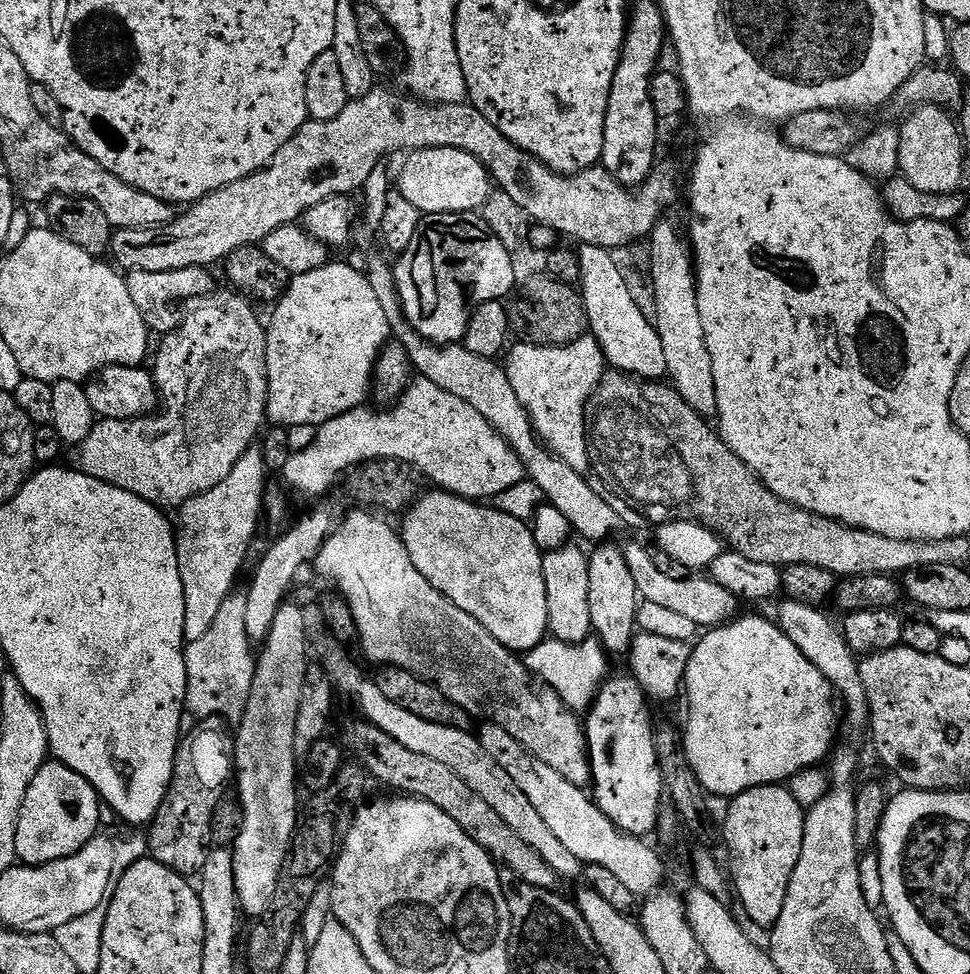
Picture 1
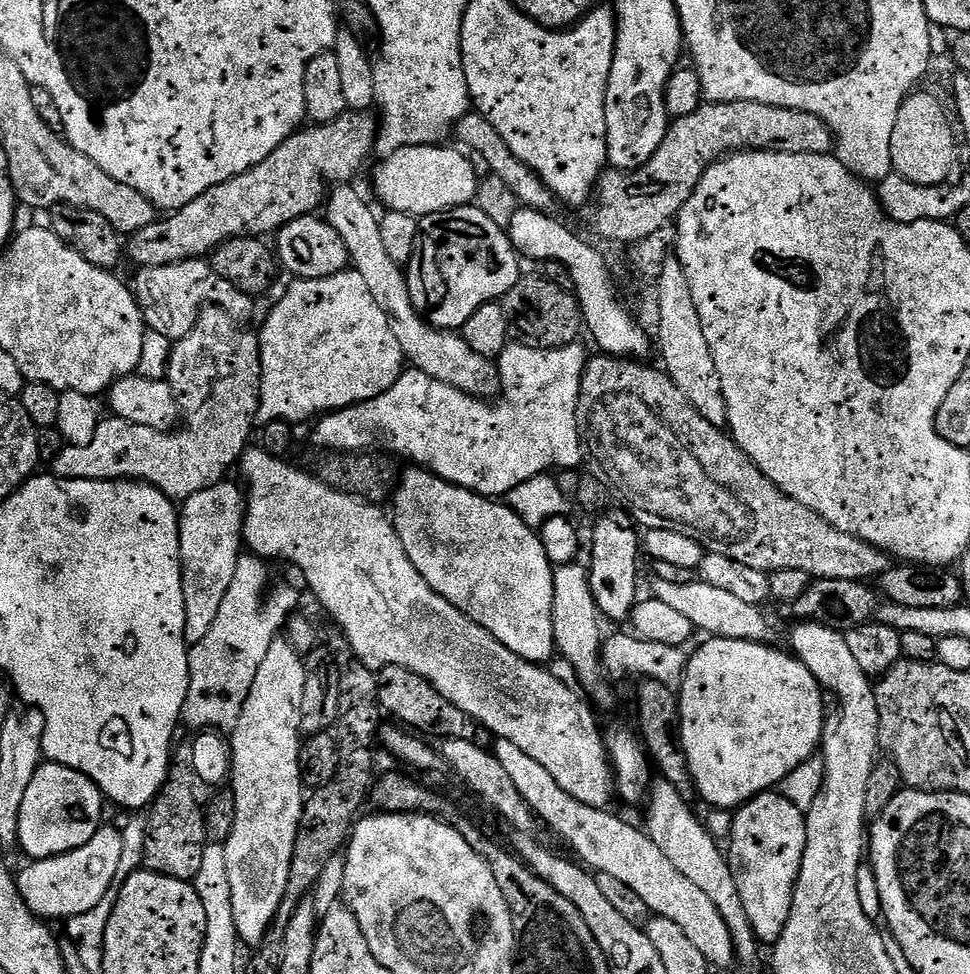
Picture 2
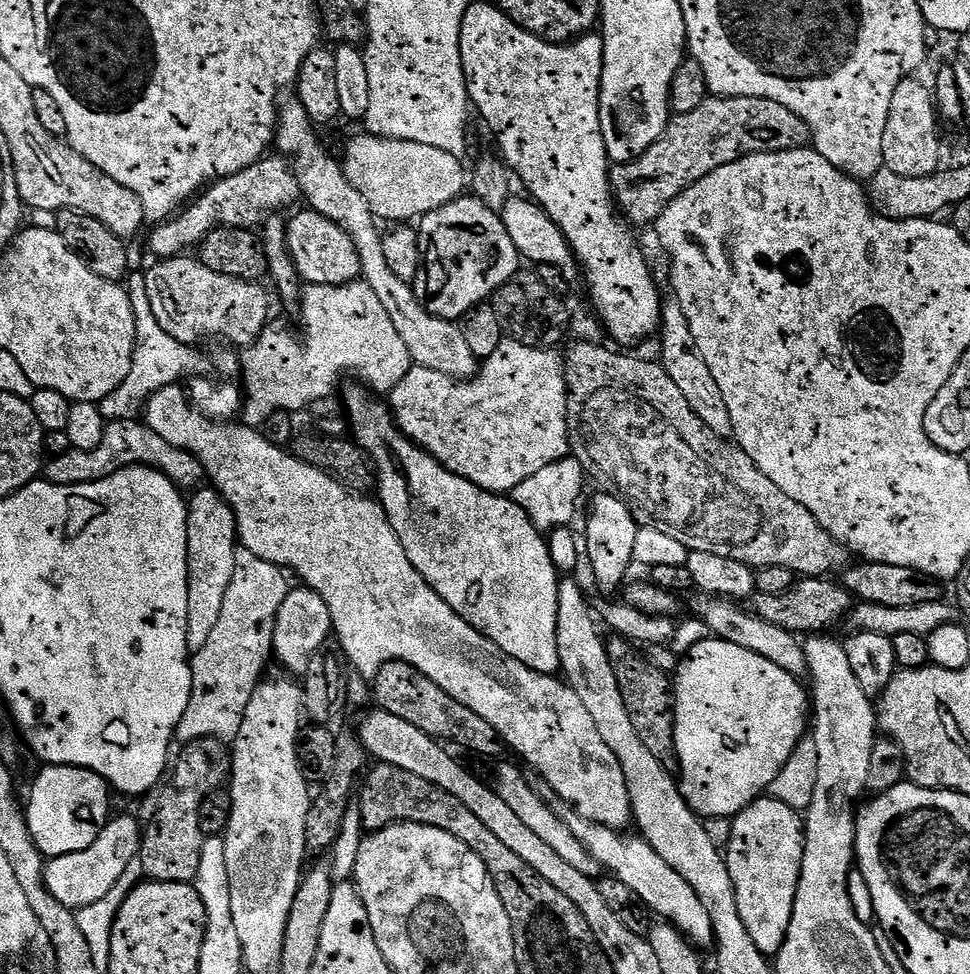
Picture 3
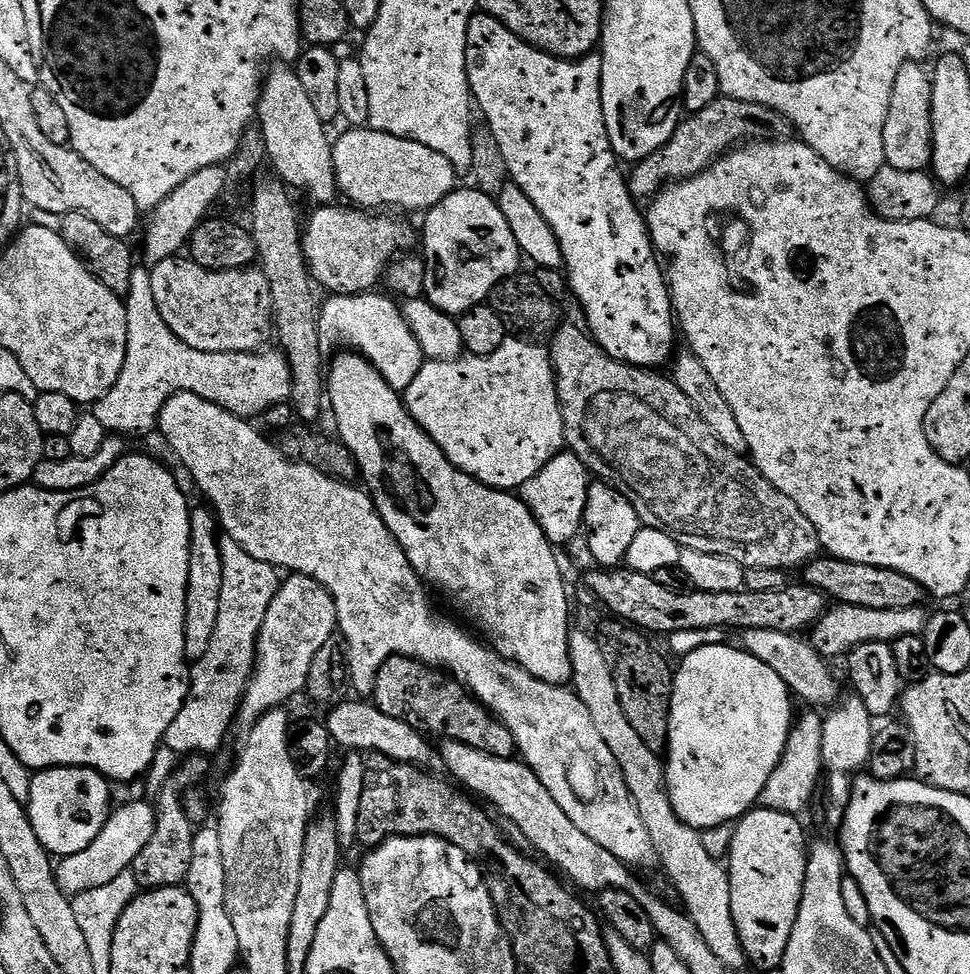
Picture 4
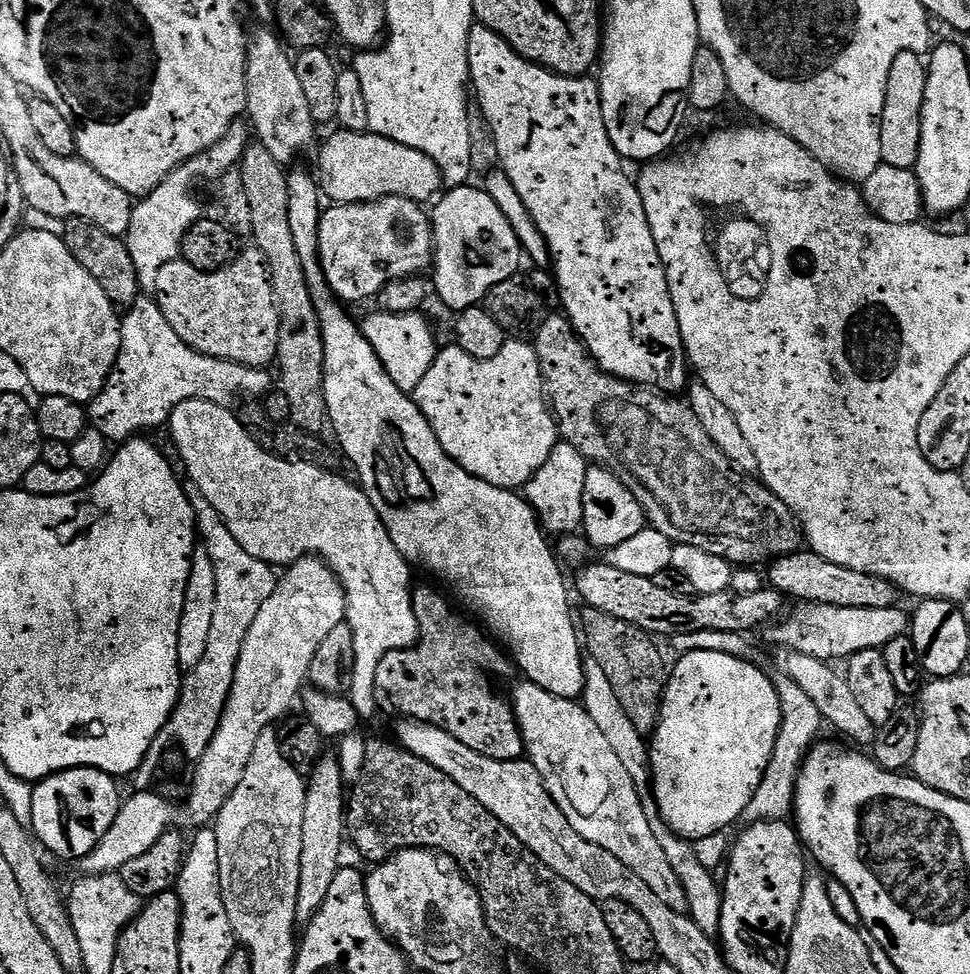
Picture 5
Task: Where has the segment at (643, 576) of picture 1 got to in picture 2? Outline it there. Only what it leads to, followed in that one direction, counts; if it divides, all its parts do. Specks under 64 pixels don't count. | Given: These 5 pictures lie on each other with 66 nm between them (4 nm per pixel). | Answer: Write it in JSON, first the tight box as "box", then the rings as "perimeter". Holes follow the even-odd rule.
{"box":[651,578,776,645],"perimeter":[[[699,578],[691,582],[662,582],[653,579],[651,595],[658,602],[666,602],[667,605],[683,616],[689,618],[693,629],[697,633],[705,632],[708,638],[719,638],[721,640],[754,640],[761,644],[775,645],[776,632],[768,621],[768,616],[761,605],[741,602],[737,596],[723,591],[715,586],[702,582]]]}

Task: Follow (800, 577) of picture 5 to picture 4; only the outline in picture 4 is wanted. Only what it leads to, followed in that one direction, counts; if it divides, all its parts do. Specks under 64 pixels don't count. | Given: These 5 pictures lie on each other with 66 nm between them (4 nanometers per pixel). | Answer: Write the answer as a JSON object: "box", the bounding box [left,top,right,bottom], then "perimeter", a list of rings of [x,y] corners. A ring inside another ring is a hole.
{"box":[802,554,925,610],"perimeter":[[[821,554],[809,560],[802,569],[803,583],[823,592],[836,604],[862,606],[870,610],[906,610],[918,608],[925,603],[924,587],[914,578],[906,578],[906,574],[898,574],[898,570],[886,570],[878,566],[862,566],[858,562],[838,560],[835,556]]]}

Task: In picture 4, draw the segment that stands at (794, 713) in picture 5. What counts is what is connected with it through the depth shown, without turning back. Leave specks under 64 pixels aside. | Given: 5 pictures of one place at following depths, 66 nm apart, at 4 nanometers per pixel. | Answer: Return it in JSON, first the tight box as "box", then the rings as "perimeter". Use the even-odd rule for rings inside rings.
{"box":[758,710,824,816],"perimeter":[[[804,710],[795,717],[792,729],[786,742],[786,750],[782,750],[782,758],[778,758],[778,766],[774,766],[774,774],[770,774],[766,786],[762,786],[758,804],[761,808],[778,810],[782,814],[800,816],[812,804],[816,796],[816,787],[821,787],[824,759],[822,758],[822,730],[824,716],[816,710]]]}

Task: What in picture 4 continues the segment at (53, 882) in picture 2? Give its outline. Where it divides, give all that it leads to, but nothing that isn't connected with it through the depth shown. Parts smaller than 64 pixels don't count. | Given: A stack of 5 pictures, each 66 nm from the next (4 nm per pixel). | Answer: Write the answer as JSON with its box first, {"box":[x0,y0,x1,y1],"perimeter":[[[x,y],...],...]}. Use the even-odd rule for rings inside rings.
{"box":[55,800,156,897],"perimeter":[[[132,800],[119,808],[120,805],[109,815],[106,826],[102,826],[98,838],[94,838],[94,842],[90,842],[86,850],[78,850],[78,854],[65,856],[55,865],[58,886],[69,897],[94,890],[98,886],[106,886],[106,882],[118,878],[118,874],[129,871],[134,858],[138,858],[146,842],[150,842],[150,834],[154,834],[156,825],[155,807],[144,800]]]}

